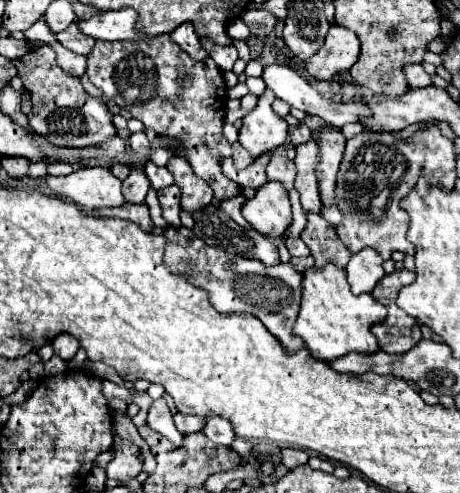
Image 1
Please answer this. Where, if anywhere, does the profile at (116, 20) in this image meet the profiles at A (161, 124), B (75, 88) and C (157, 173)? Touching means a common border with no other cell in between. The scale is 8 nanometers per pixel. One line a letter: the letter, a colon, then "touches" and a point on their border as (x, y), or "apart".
A: touches (122, 39)
B: apart
C: apart

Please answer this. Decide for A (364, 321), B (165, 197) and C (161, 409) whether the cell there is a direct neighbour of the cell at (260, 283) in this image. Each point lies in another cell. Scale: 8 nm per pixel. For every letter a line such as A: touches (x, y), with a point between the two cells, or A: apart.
A: touches (301, 293)
B: touches (174, 228)
C: apart

